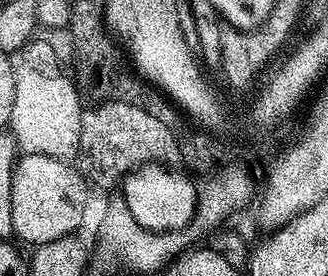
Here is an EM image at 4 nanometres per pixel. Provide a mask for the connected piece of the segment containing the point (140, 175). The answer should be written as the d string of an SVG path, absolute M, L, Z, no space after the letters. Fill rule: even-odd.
M145 163L134 168L123 177L122 200L142 227L159 232L180 232L195 219L197 213L197 185L176 168L163 163ZM138 184L143 184L145 190Z

